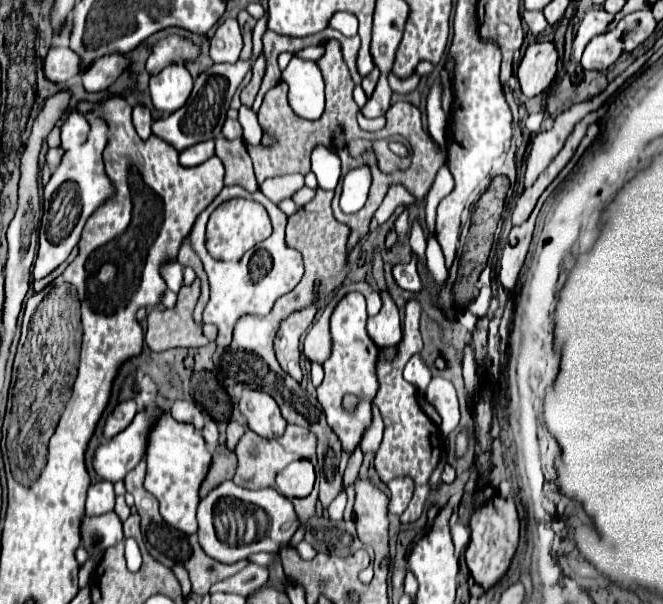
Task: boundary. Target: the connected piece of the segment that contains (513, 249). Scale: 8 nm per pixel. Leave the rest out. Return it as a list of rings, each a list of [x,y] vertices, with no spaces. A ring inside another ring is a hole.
[[[578,150],[578,154],[572,158],[572,162],[558,174],[556,182],[546,190],[546,194],[542,194],[542,198],[538,200],[538,206],[534,208],[534,212],[532,212],[532,216],[528,218],[528,222],[524,222],[522,226],[514,226],[514,228],[510,230],[510,234],[508,234],[506,242],[504,242],[504,250],[502,250],[502,258],[500,258],[500,276],[498,276],[500,284],[502,284],[508,292],[514,290],[516,280],[518,280],[518,274],[520,274],[520,270],[522,270],[522,266],[524,266],[524,260],[526,260],[526,254],[528,254],[528,246],[530,246],[530,238],[532,238],[532,230],[534,230],[534,220],[536,220],[536,214],[538,214],[542,202],[546,200],[546,196],[550,194],[550,190],[552,190],[560,180],[564,180],[564,176],[574,168],[574,164],[576,164],[578,158],[580,158],[580,150]]]

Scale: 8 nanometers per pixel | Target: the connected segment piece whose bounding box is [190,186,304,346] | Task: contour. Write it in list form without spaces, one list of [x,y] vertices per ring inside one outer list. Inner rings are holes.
[[[224,186],[222,192],[210,202],[210,206],[206,206],[206,210],[202,210],[198,214],[198,218],[192,226],[192,232],[190,232],[190,246],[200,256],[204,270],[208,274],[208,280],[210,280],[210,302],[204,310],[204,322],[218,326],[218,340],[216,342],[220,346],[230,346],[234,324],[242,316],[246,316],[246,314],[266,316],[270,312],[270,308],[274,306],[274,302],[280,296],[288,294],[300,282],[300,278],[304,274],[302,256],[294,248],[288,248],[284,242],[286,220],[288,220],[288,216],[276,204],[272,204],[262,192],[250,194],[242,186]],[[230,198],[246,198],[246,200],[254,200],[254,202],[260,202],[262,206],[266,206],[266,212],[268,212],[268,216],[272,220],[272,228],[274,228],[270,238],[266,238],[262,244],[256,244],[254,248],[250,248],[238,262],[214,260],[204,248],[204,230],[206,230],[206,222],[208,222],[210,214],[214,212],[214,208],[218,208],[222,202],[226,202]]]

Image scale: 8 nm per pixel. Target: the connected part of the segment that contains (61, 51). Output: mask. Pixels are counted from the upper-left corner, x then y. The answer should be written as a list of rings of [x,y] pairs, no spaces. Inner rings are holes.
[[[50,48],[44,64],[44,74],[52,82],[66,82],[78,74],[82,74],[86,68],[82,68],[82,60],[74,56],[70,48]]]

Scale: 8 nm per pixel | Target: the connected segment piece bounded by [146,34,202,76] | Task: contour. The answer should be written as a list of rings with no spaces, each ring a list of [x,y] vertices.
[[[168,34],[154,44],[152,54],[146,60],[146,70],[150,76],[154,76],[170,64],[194,62],[200,56],[200,52],[202,52],[202,46],[192,42],[190,38],[180,34]]]

